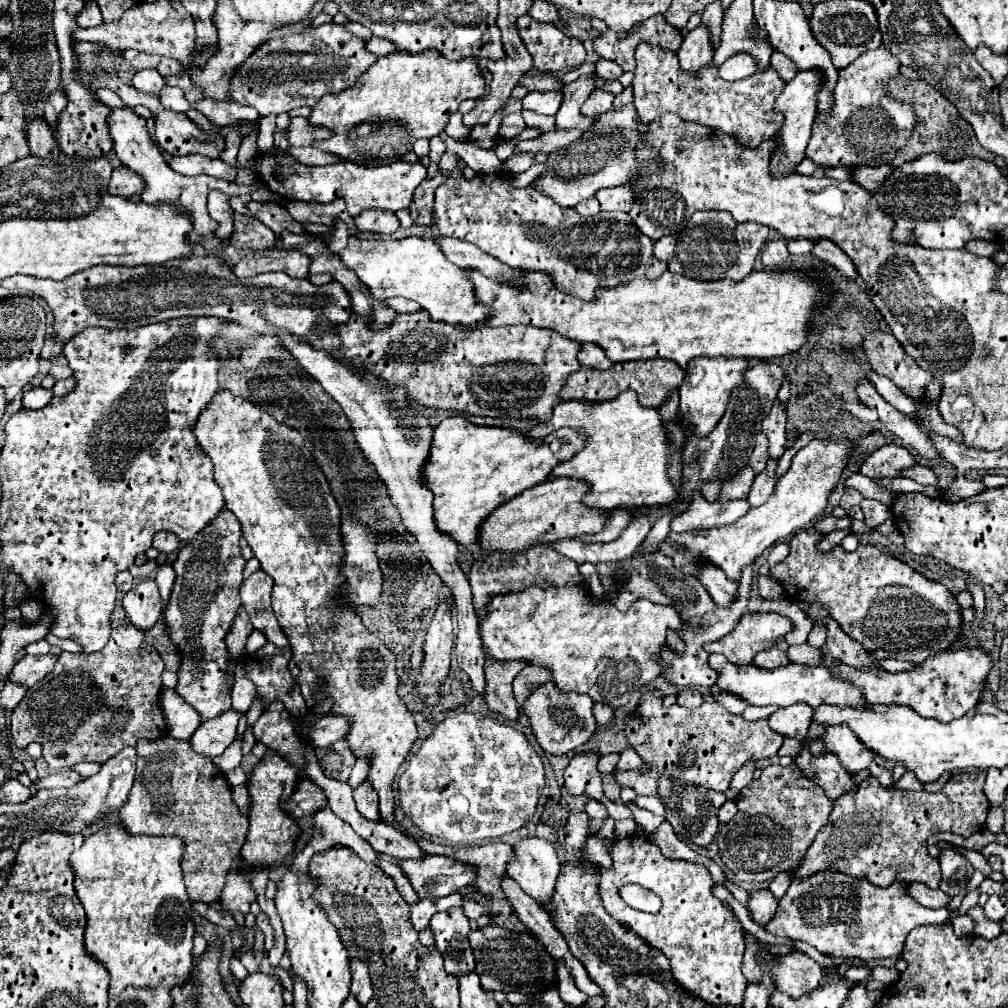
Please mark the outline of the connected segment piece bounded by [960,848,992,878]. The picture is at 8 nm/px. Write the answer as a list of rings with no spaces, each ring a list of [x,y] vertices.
[[[962,848],[960,852],[964,854],[964,858],[966,858],[966,860],[976,868],[976,870],[980,870],[980,872],[984,874],[984,878],[990,876],[992,868],[990,868],[990,864],[986,862],[986,858],[984,858],[980,852],[976,852],[976,850],[966,850],[966,848]]]

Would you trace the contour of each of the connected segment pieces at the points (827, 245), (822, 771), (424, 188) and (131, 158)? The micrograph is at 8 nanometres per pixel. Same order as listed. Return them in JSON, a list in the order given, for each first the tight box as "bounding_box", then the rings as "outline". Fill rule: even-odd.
[{"bounding_box":[812,238,856,278],"outline":[[[820,238],[816,240],[812,254],[828,264],[832,264],[834,268],[838,268],[842,274],[846,274],[848,278],[856,278],[856,268],[852,264],[852,260],[848,260],[848,256],[842,252],[842,248],[838,244],[834,244],[828,238]]]},{"bounding_box":[794,720,854,800],"outline":[[[812,720],[808,728],[808,736],[802,740],[802,750],[794,756],[794,764],[802,772],[804,778],[818,784],[830,800],[854,790],[854,776],[840,764],[838,756],[832,752],[824,752],[822,756],[814,756],[810,752],[810,744],[820,740],[826,732],[826,726]]]},{"bounding_box":[410,172,448,226],"outline":[[[438,172],[436,178],[426,180],[424,184],[420,184],[420,188],[416,188],[414,200],[410,206],[410,214],[414,218],[414,224],[418,224],[418,226],[430,226],[432,224],[434,190],[444,182],[444,176],[448,176],[448,172]]]},{"bounding_box":[108,108,244,254],"outline":[[[112,108],[110,116],[108,116],[108,126],[110,126],[110,134],[112,134],[112,140],[114,140],[114,152],[118,154],[120,162],[126,164],[128,168],[132,168],[136,174],[140,174],[146,182],[146,190],[142,192],[142,200],[148,202],[148,204],[154,204],[154,202],[172,202],[176,204],[178,208],[184,208],[188,212],[192,212],[192,218],[194,218],[194,230],[190,232],[190,242],[194,244],[200,244],[204,246],[206,254],[214,254],[218,248],[222,248],[224,240],[216,236],[216,228],[218,224],[208,216],[208,210],[206,210],[206,196],[210,190],[218,188],[218,190],[242,190],[244,186],[238,186],[234,182],[226,182],[226,180],[218,180],[218,178],[212,178],[212,176],[182,176],[178,172],[174,172],[162,158],[162,150],[158,148],[156,142],[152,142],[150,134],[148,134],[148,128],[146,128],[146,120],[140,118],[132,108]]]}]

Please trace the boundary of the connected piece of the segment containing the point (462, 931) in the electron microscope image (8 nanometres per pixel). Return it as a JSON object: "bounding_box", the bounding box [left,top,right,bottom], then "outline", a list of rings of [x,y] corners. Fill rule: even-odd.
{"bounding_box":[430,906,474,978],"outline":[[[462,906],[432,916],[430,928],[438,950],[442,950],[446,972],[456,978],[474,972],[474,954],[468,942],[470,924]]]}

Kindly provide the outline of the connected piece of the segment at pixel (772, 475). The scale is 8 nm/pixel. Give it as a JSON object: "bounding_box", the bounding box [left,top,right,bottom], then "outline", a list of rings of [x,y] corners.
{"bounding_box":[748,458,778,508],"outline":[[[768,458],[766,470],[756,476],[754,486],[752,486],[750,494],[748,494],[748,504],[752,508],[762,506],[772,496],[772,490],[776,488],[776,468],[778,468],[778,462],[774,458]]]}

